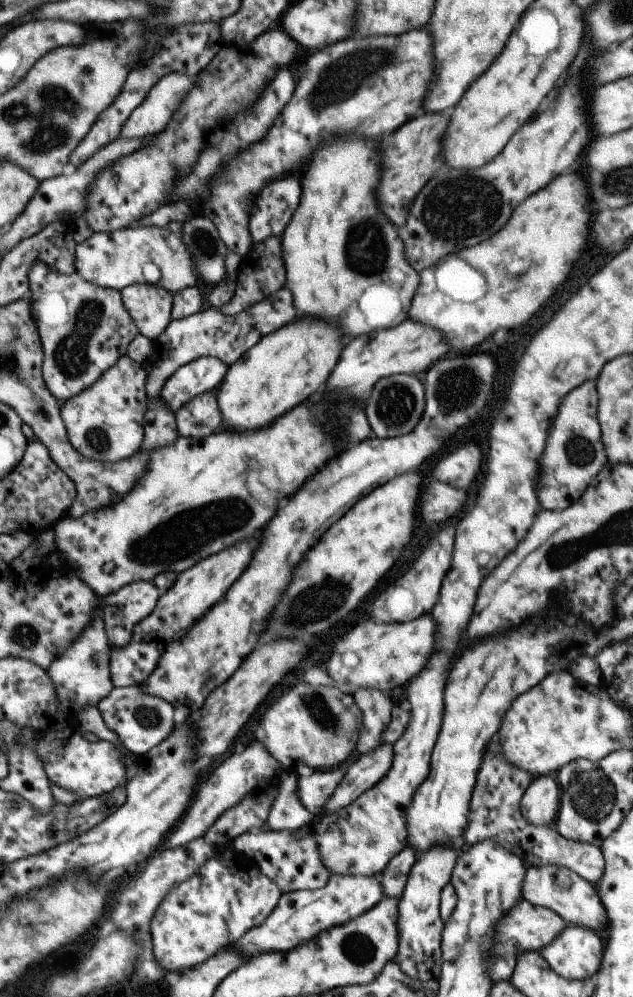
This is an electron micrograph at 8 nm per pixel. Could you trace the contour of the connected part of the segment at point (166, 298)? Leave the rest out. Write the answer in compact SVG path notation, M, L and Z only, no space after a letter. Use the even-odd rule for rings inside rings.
M135 283L121 292L140 334L155 342L172 323L174 294L164 289L160 283Z

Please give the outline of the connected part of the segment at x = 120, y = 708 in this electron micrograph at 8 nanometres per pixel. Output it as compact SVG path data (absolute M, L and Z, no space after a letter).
M114 687L113 692L99 704L106 725L135 756L145 755L161 744L175 726L175 705L164 698L147 694L139 687Z

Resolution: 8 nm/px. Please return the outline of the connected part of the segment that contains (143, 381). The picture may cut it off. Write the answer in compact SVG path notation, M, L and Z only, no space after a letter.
M122 356L92 387L62 405L62 416L76 449L87 458L120 463L140 451L146 439L145 415L150 402L146 391L148 372L143 363Z

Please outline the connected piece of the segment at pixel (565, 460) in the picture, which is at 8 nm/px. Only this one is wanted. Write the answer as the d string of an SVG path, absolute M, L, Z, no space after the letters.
M593 380L579 384L561 400L557 414L549 426L549 434L541 454L541 466L547 470L554 470L555 478L560 481L555 486L536 488L539 511L563 510L573 504L573 501L583 494L587 485L593 482L594 476L607 461L600 439L600 426L596 419L597 403Z

